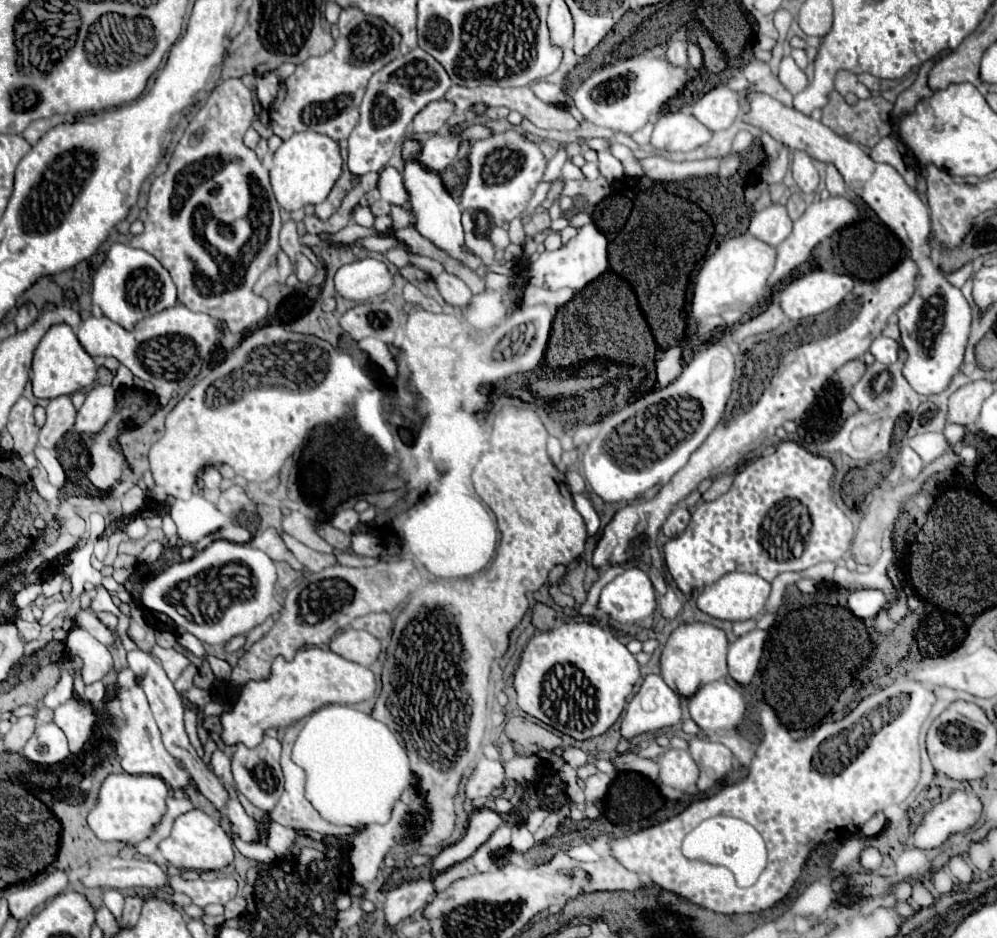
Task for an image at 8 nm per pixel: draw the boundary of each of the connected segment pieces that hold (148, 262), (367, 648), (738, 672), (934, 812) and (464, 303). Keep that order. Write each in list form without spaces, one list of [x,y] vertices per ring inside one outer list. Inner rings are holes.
[[[115,243],[93,275],[91,299],[95,305],[101,307],[105,317],[123,325],[125,329],[133,329],[137,321],[173,307],[177,303],[177,289],[169,271],[153,255],[145,253],[143,249]]]
[[[345,629],[331,641],[331,651],[337,655],[359,663],[359,665],[373,665],[379,657],[381,643],[377,637],[373,637],[369,631],[357,631],[357,629]]]
[[[753,629],[743,637],[737,637],[729,645],[727,653],[727,663],[729,663],[729,675],[741,683],[749,685],[753,675],[757,673],[759,659],[763,655],[763,645],[765,645],[767,631],[763,629]]]
[[[955,791],[947,801],[937,803],[913,833],[913,845],[919,849],[939,847],[951,833],[967,831],[981,815],[981,801],[975,793]]]
[[[445,271],[437,277],[437,289],[449,305],[461,307],[461,309],[467,309],[469,307],[469,297],[473,297],[469,287],[459,277],[449,275]]]

